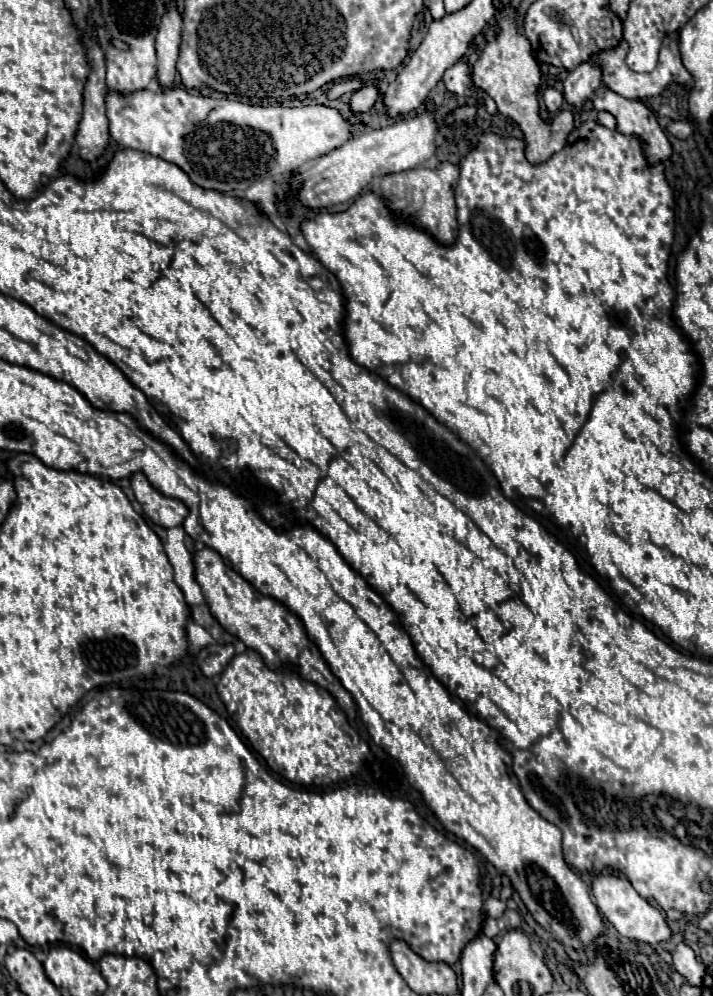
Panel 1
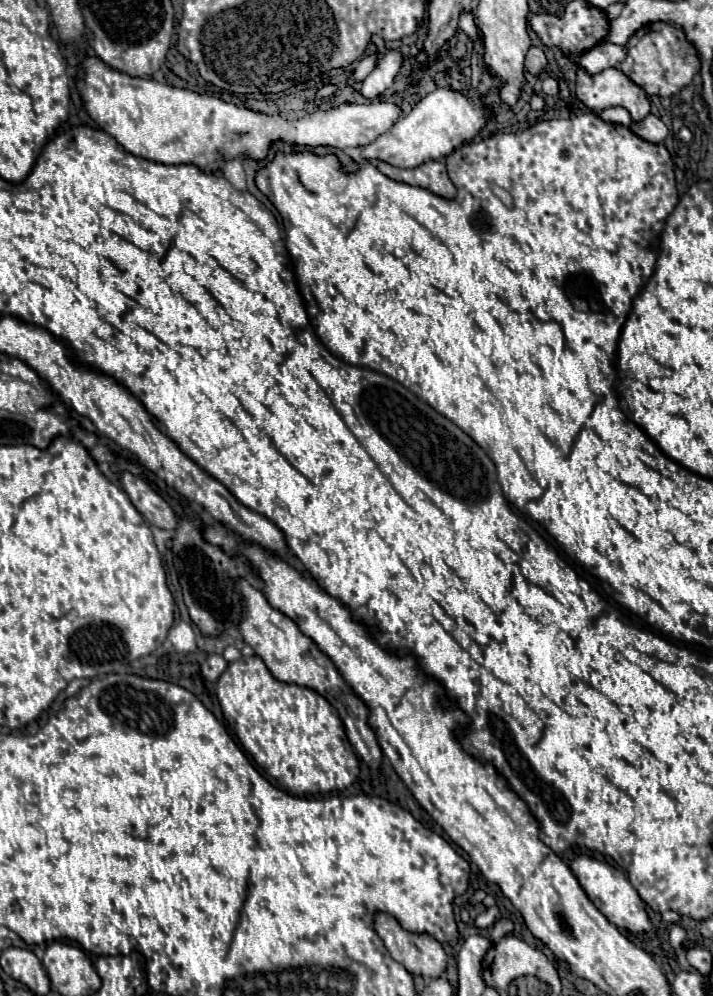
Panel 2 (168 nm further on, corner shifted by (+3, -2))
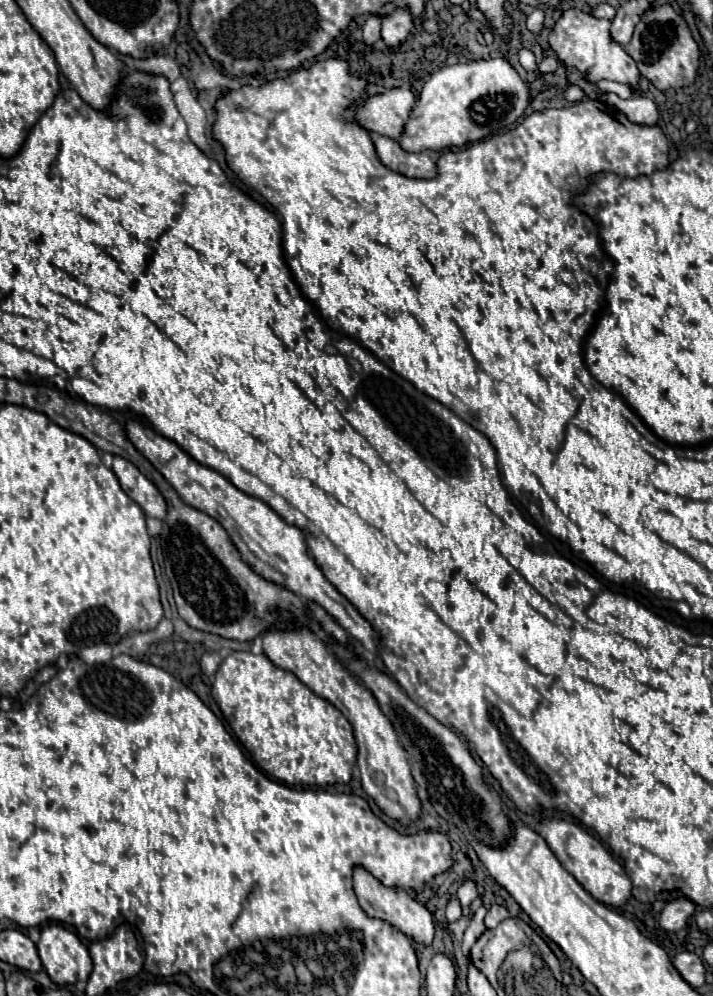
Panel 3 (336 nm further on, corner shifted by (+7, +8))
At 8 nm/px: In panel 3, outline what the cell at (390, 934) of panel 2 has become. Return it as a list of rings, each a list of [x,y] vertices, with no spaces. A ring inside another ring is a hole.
[[[355,867],[353,869],[353,887],[355,887],[355,895],[359,899],[359,905],[363,907],[365,913],[369,913],[371,917],[379,917],[379,919],[389,921],[399,931],[409,935],[413,941],[419,941],[419,943],[425,943],[425,945],[429,945],[433,941],[433,933],[435,933],[433,915],[409,891],[405,891],[401,887],[387,887],[387,885],[383,885],[377,877],[373,877],[363,867]]]

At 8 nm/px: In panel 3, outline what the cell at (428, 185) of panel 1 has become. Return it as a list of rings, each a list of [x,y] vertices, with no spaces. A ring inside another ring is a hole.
[[[373,133],[373,143],[381,163],[405,177],[421,177],[431,179],[437,175],[437,159],[439,151],[421,151],[421,153],[407,153],[401,149],[399,141],[391,137],[383,137]]]

